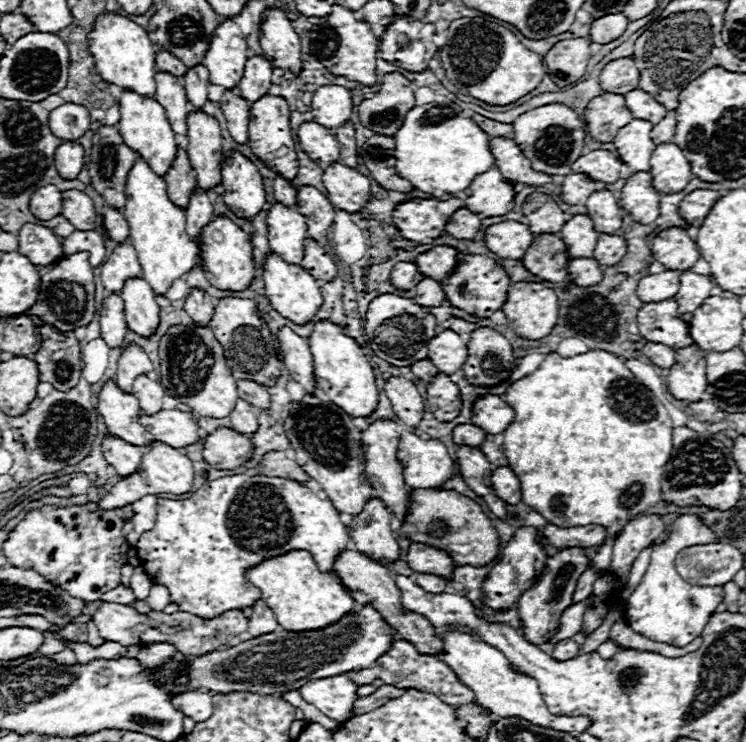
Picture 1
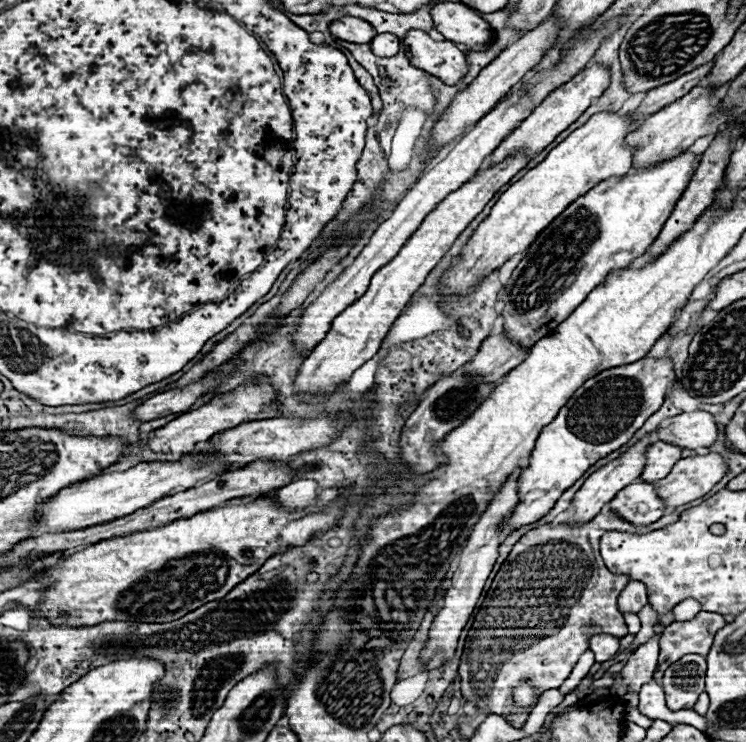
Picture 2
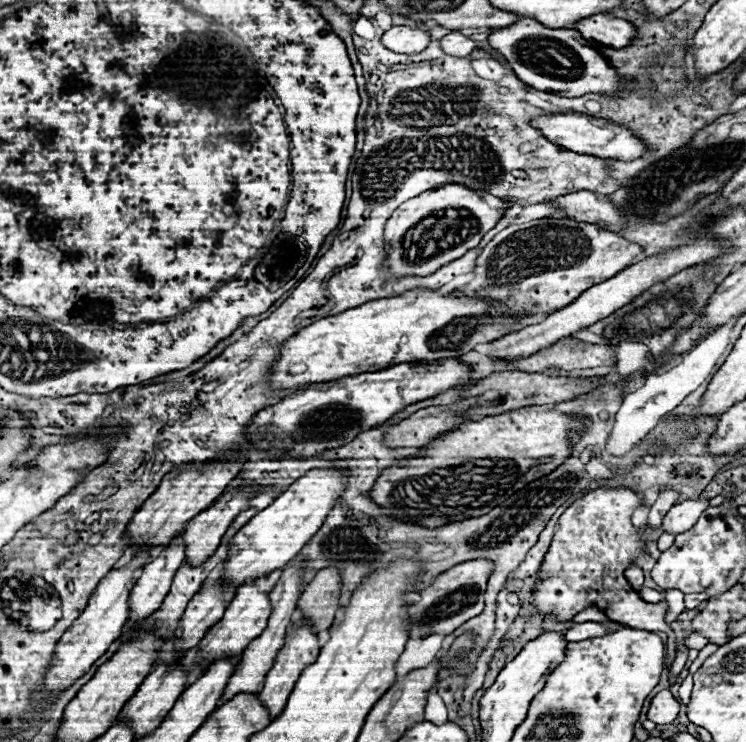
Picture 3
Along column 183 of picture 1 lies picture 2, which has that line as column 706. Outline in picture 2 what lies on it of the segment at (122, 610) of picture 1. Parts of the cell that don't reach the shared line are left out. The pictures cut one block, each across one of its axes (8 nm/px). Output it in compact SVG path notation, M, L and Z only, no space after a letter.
M700 612L694 620L670 624L660 638L660 656L654 672L654 680L660 682L664 670L686 654L708 654L714 634L724 626L720 614Z

